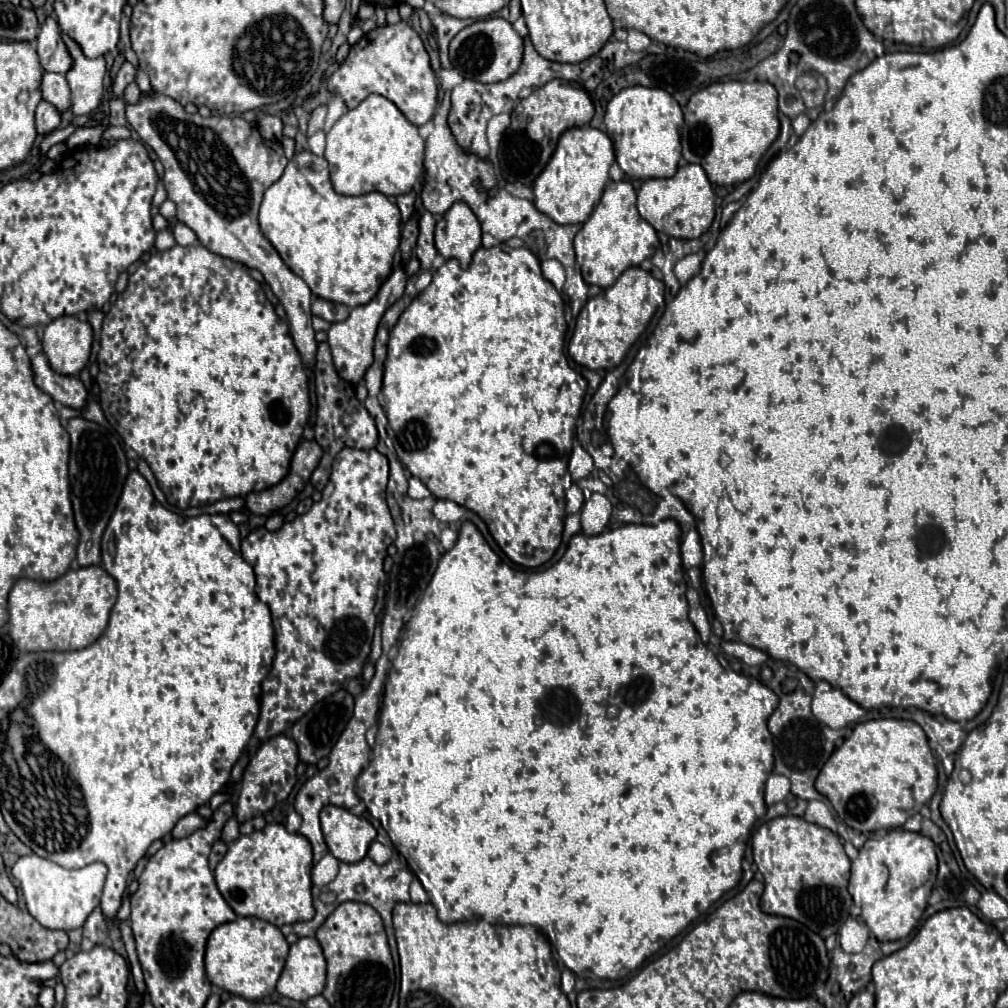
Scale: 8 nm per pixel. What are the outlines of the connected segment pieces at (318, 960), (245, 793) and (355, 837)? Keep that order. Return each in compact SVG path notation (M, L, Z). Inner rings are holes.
M300 938L290 946L286 966L278 978L276 990L292 1000L306 1002L322 994L326 984L326 960L316 938Z
M280 734L264 742L256 754L250 758L250 768L246 766L244 776L242 776L242 788L240 788L240 798L236 806L236 820L242 824L246 820L252 820L256 812L268 812L276 802L288 798L296 784L296 764L298 764L298 754L296 754L296 742L292 742L290 736Z
M332 804L322 808L320 824L330 854L342 862L360 862L376 838L376 830L366 818Z

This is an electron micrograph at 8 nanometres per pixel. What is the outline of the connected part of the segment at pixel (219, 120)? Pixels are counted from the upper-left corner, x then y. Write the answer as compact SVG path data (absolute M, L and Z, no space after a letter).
M142 92L140 100L136 104L126 104L126 118L132 124L132 128L140 134L140 138L158 154L160 162L164 164L164 186L168 192L168 198L176 204L178 212L176 218L190 226L200 244L212 250L214 254L220 254L224 258L242 262L248 268L256 268L264 274L268 286L272 288L274 296L280 300L288 314L290 322L290 334L292 340L302 356L302 362L308 368L314 368L316 364L316 332L312 328L312 312L310 312L310 302L312 302L312 292L308 284L296 276L280 258L276 248L270 244L270 240L262 234L258 226L258 208L262 202L262 194L280 174L284 172L284 166L288 164L284 150L278 142L268 142L260 138L260 132L256 126L248 124L240 116L210 116L202 118L200 114L188 114L184 112L184 106L178 104L174 98L158 94L158 92Z

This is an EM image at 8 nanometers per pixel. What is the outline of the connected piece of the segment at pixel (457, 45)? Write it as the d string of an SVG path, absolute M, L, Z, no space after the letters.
M504 18L478 20L464 30L460 30L450 42L450 62L452 66L470 80L478 82L500 82L512 76L522 58L522 38L516 34L512 24Z

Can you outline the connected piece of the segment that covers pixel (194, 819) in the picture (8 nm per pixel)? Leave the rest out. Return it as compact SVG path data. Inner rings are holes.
M192 812L192 814L184 816L184 818L174 826L172 836L174 836L174 838L186 838L186 836L190 836L192 832L196 832L198 828L204 828L206 824L208 824L206 818L202 818L202 816L198 816L196 812Z

